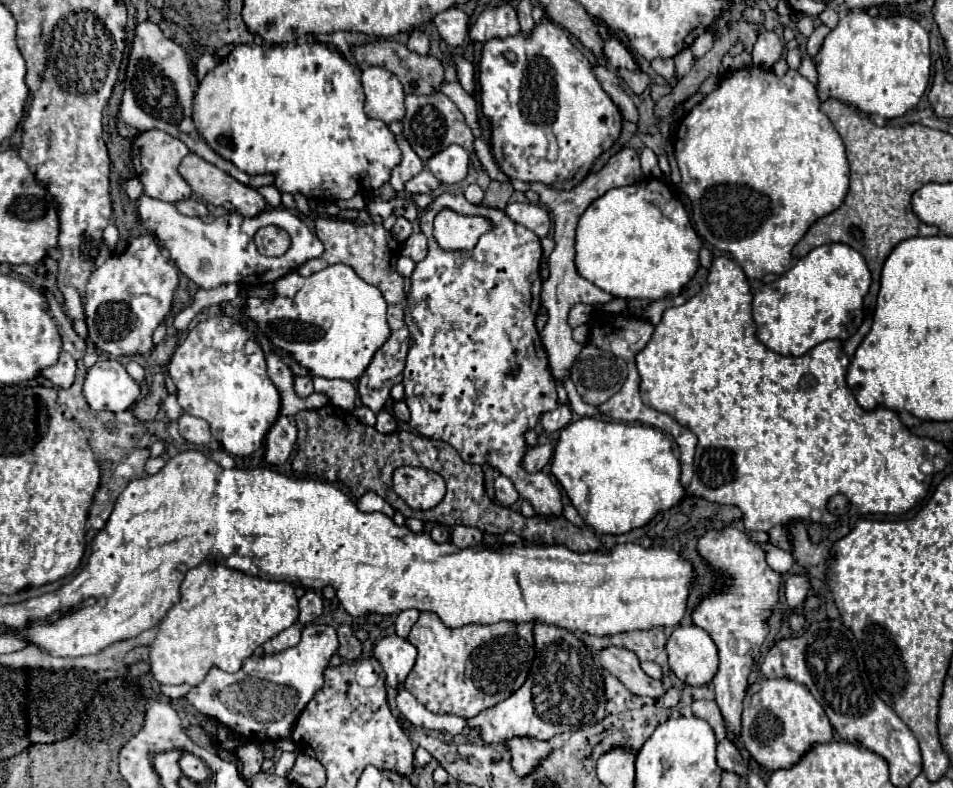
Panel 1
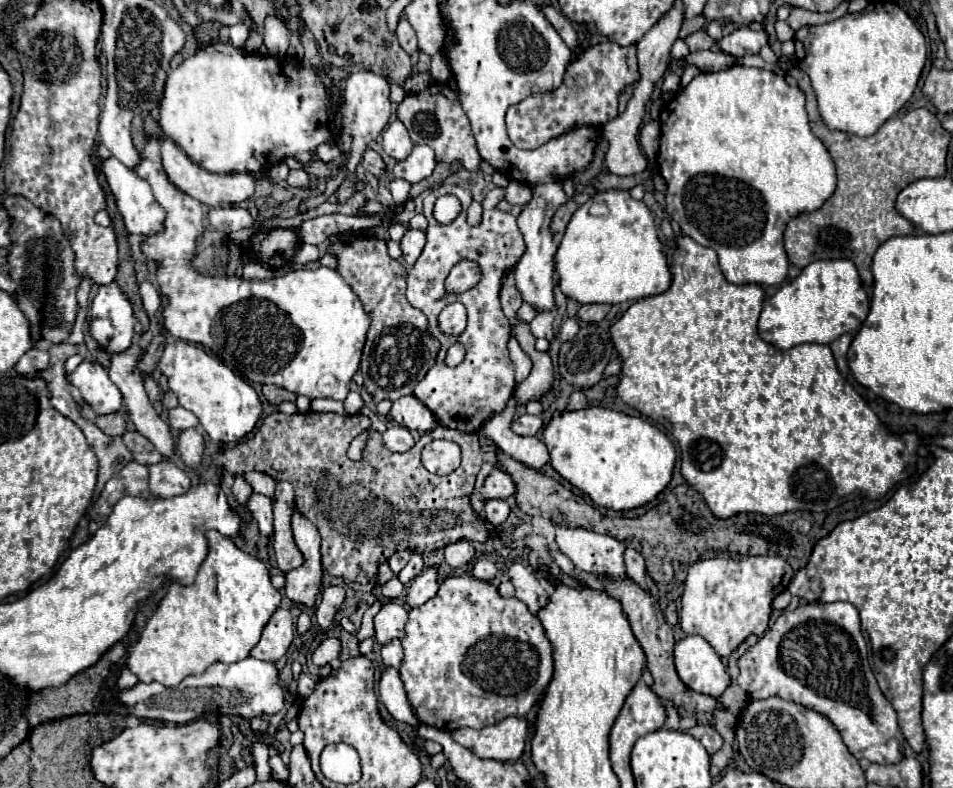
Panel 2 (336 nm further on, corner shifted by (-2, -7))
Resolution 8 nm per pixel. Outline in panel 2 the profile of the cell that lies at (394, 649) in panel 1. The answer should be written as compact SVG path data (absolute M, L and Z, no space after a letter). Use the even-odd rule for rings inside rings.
M388 601L382 605L378 615L374 617L374 629L376 629L376 639L384 645L388 637L404 637L404 625L408 621L408 611L404 605L396 601Z

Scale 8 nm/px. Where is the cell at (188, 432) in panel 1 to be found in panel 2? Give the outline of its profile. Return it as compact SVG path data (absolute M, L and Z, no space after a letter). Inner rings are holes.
M180 405L174 407L174 409L170 409L170 413L168 413L168 423L170 423L170 427L176 429L176 431L190 429L190 427L198 427L196 415L194 415L192 411L180 407Z

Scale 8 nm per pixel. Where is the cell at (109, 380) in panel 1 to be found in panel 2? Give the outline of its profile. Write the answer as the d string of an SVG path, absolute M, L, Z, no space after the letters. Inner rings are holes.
M82 361L74 373L68 375L70 383L76 385L84 401L100 415L114 413L122 407L122 393L110 381L104 367L96 361Z

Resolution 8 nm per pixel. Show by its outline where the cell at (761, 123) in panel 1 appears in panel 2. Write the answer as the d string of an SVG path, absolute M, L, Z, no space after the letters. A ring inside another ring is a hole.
M734 65L724 71L716 71L716 73L700 73L684 89L680 89L672 101L668 101L664 105L664 109L660 113L660 129L662 129L662 135L660 135L660 149L658 149L656 159L658 159L660 173L668 185L668 191L666 191L668 215L680 223L682 233L686 233L688 237L692 237L694 241L698 241L704 247L712 247L718 253L720 269L730 283L736 283L736 285L744 285L744 283L780 285L788 275L788 257L782 247L784 245L782 233L784 233L786 223L800 213L810 213L810 211L820 209L820 205L836 189L834 161L832 161L828 149L824 149L822 141L810 131L808 115L804 109L804 93L800 91L800 87L790 87L782 75L776 75L772 71L758 69L758 67L746 67L746 65Z

